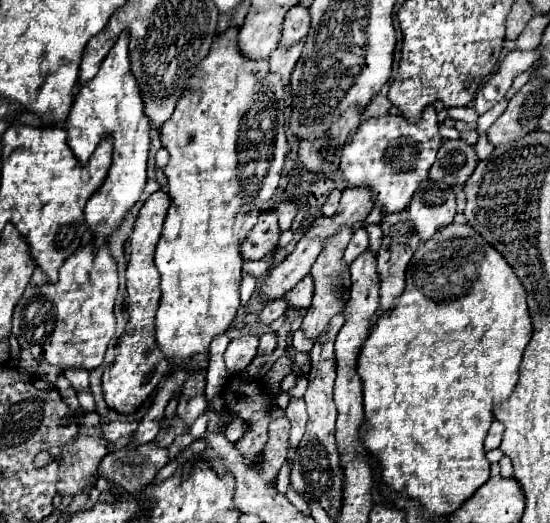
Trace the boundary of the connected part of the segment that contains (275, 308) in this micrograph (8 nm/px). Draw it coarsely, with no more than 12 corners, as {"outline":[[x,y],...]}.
{"outline":[[273,300],[261,310],[261,324],[269,326],[283,316],[285,300]]}

